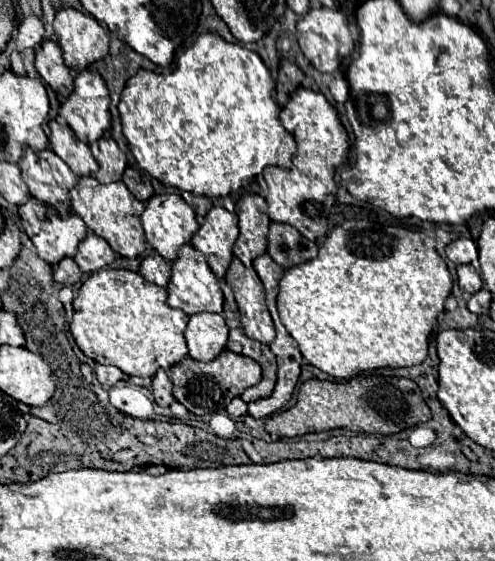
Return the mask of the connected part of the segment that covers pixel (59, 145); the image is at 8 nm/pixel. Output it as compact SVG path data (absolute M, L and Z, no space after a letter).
M48 121L50 129L50 147L52 151L78 175L96 175L98 163L92 157L92 151L86 143L78 141L74 131L64 121Z

